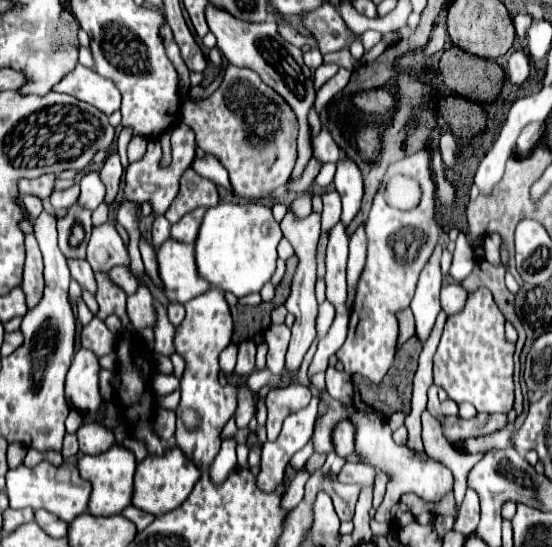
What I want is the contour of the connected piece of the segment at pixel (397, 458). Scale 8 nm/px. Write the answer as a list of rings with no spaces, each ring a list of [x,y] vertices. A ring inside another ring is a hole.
[[[357,412],[351,420],[355,422],[355,426],[359,426],[357,436],[355,436],[357,438],[355,440],[355,450],[361,452],[363,456],[367,456],[383,472],[391,472],[391,482],[387,486],[383,501],[374,517],[376,521],[384,522],[385,513],[390,513],[391,508],[399,502],[405,492],[413,492],[429,504],[437,504],[437,502],[441,502],[441,498],[445,494],[453,492],[451,470],[445,464],[427,456],[427,452],[417,452],[417,450],[411,450],[409,446],[395,444],[393,436],[391,436],[391,428],[385,420],[377,418],[375,414],[367,414],[367,412]]]

